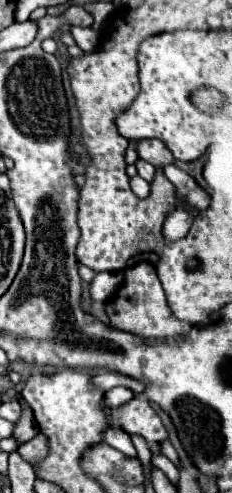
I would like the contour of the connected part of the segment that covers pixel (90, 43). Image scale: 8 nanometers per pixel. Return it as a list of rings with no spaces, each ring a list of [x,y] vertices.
[[[73,25],[71,27],[71,35],[73,35],[77,47],[81,47],[85,53],[99,47],[99,33],[93,31],[91,28],[82,28]]]

